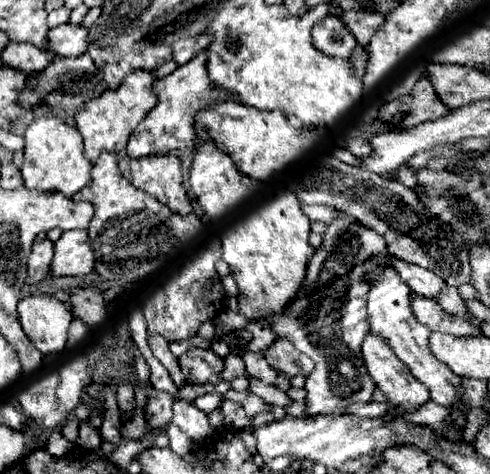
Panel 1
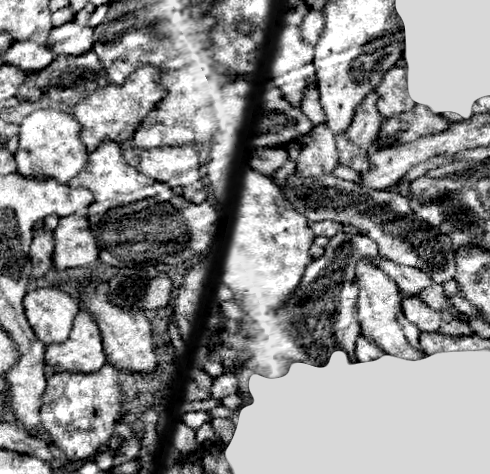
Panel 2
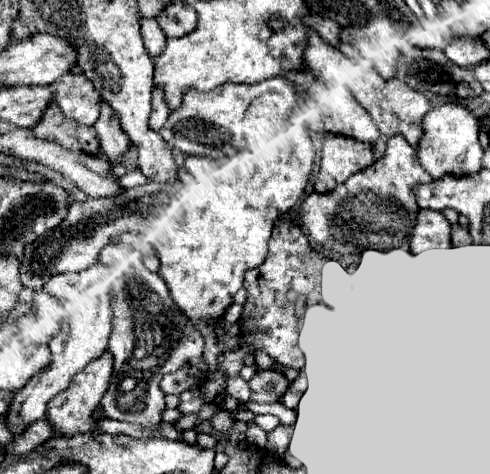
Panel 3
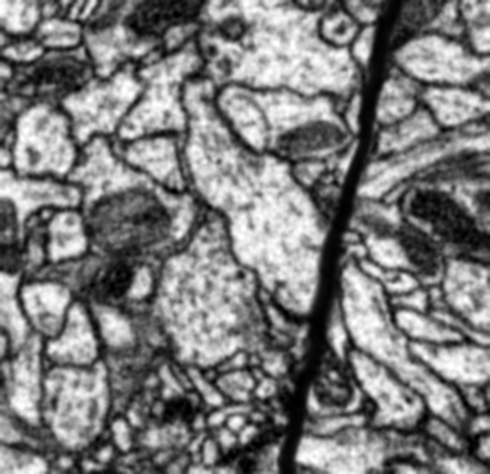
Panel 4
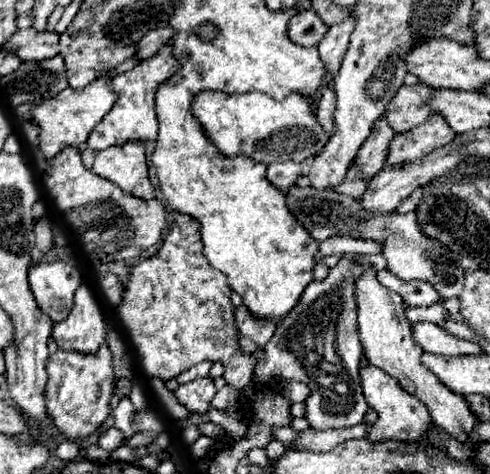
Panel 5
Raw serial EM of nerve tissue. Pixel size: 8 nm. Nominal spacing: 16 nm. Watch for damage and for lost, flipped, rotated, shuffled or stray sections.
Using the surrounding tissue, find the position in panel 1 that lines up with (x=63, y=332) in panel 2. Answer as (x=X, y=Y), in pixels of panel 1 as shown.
(x=58, y=341)

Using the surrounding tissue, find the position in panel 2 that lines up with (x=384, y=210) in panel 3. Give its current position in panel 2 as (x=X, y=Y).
(x=126, y=218)

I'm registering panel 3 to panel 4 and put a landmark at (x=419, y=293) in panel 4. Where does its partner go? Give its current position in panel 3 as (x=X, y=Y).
(x=45, y=297)

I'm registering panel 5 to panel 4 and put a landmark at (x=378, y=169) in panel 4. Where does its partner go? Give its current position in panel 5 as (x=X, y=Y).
(x=392, y=175)

